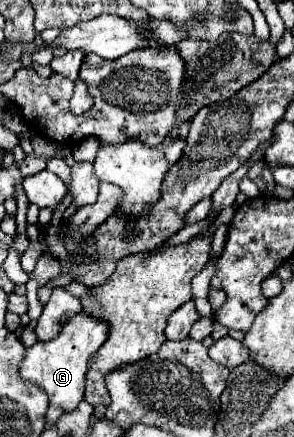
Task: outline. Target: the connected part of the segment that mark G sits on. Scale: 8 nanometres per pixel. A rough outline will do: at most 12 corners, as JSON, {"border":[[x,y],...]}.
{"border":[[80,312],[50,342],[26,348],[18,374],[50,404],[84,400],[88,358],[106,324]]}

